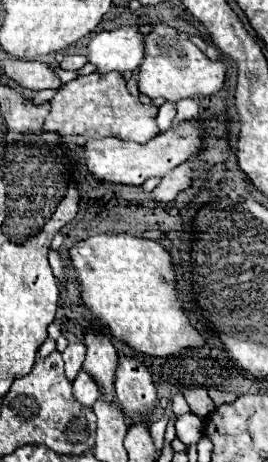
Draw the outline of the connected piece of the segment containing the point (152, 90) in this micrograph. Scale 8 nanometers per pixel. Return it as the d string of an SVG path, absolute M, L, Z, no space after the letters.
M155 24L153 30L145 36L147 56L139 66L139 90L149 98L165 98L171 102L183 98L203 98L217 94L223 88L227 66L217 60L209 60L191 40L177 34L173 28Z

